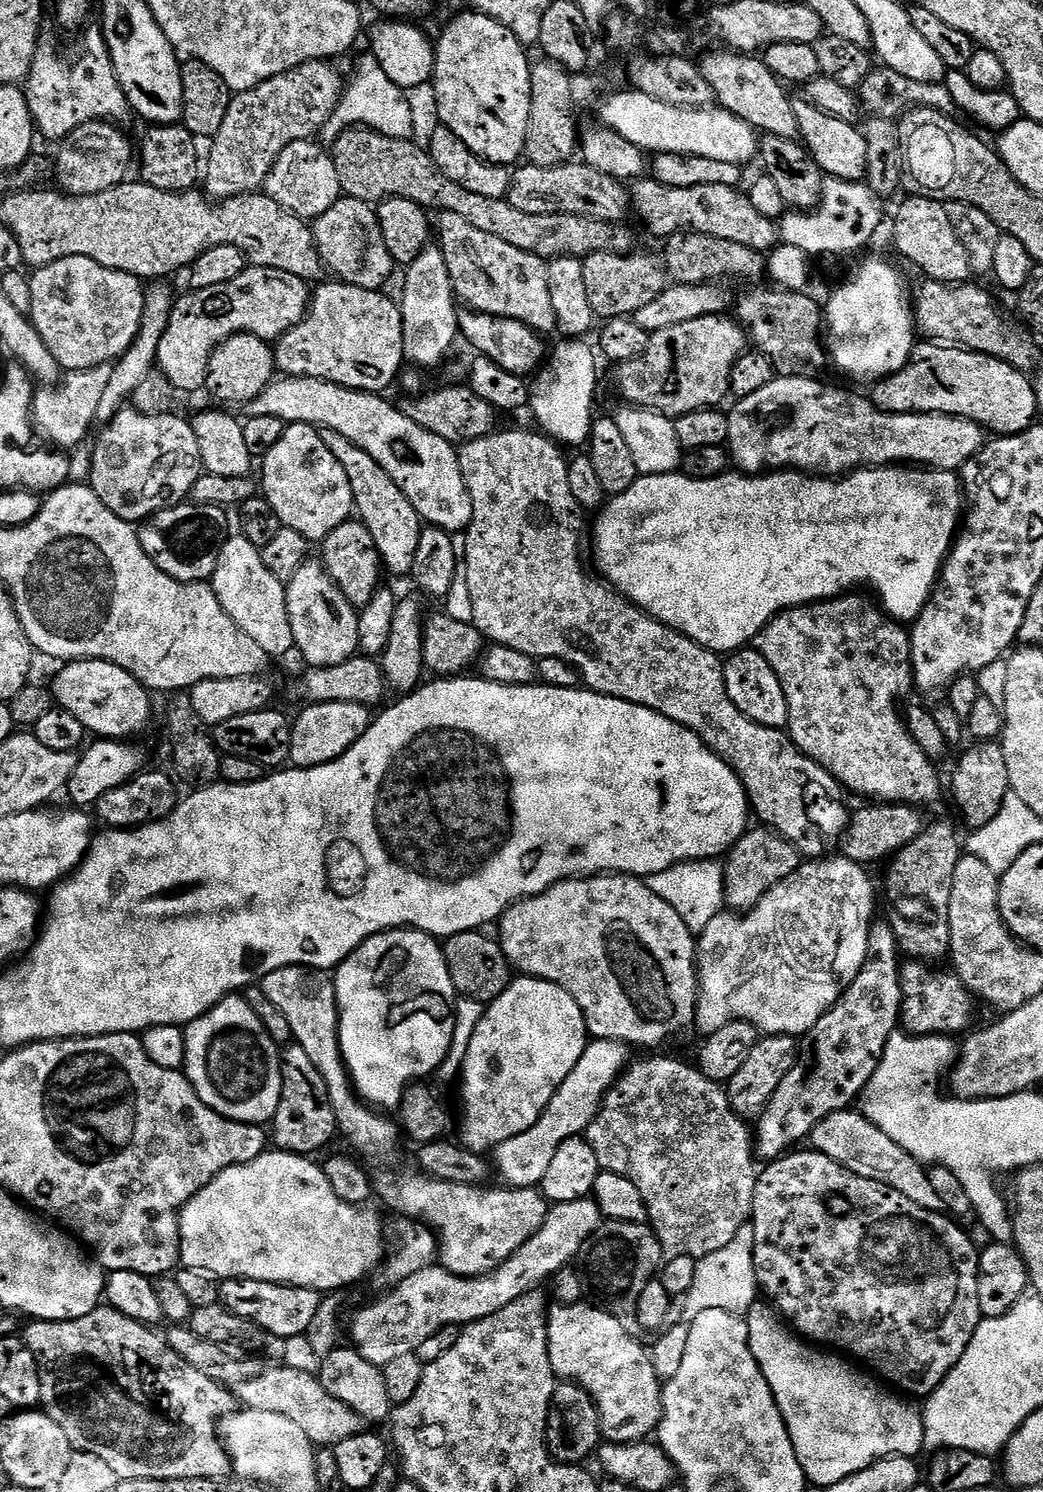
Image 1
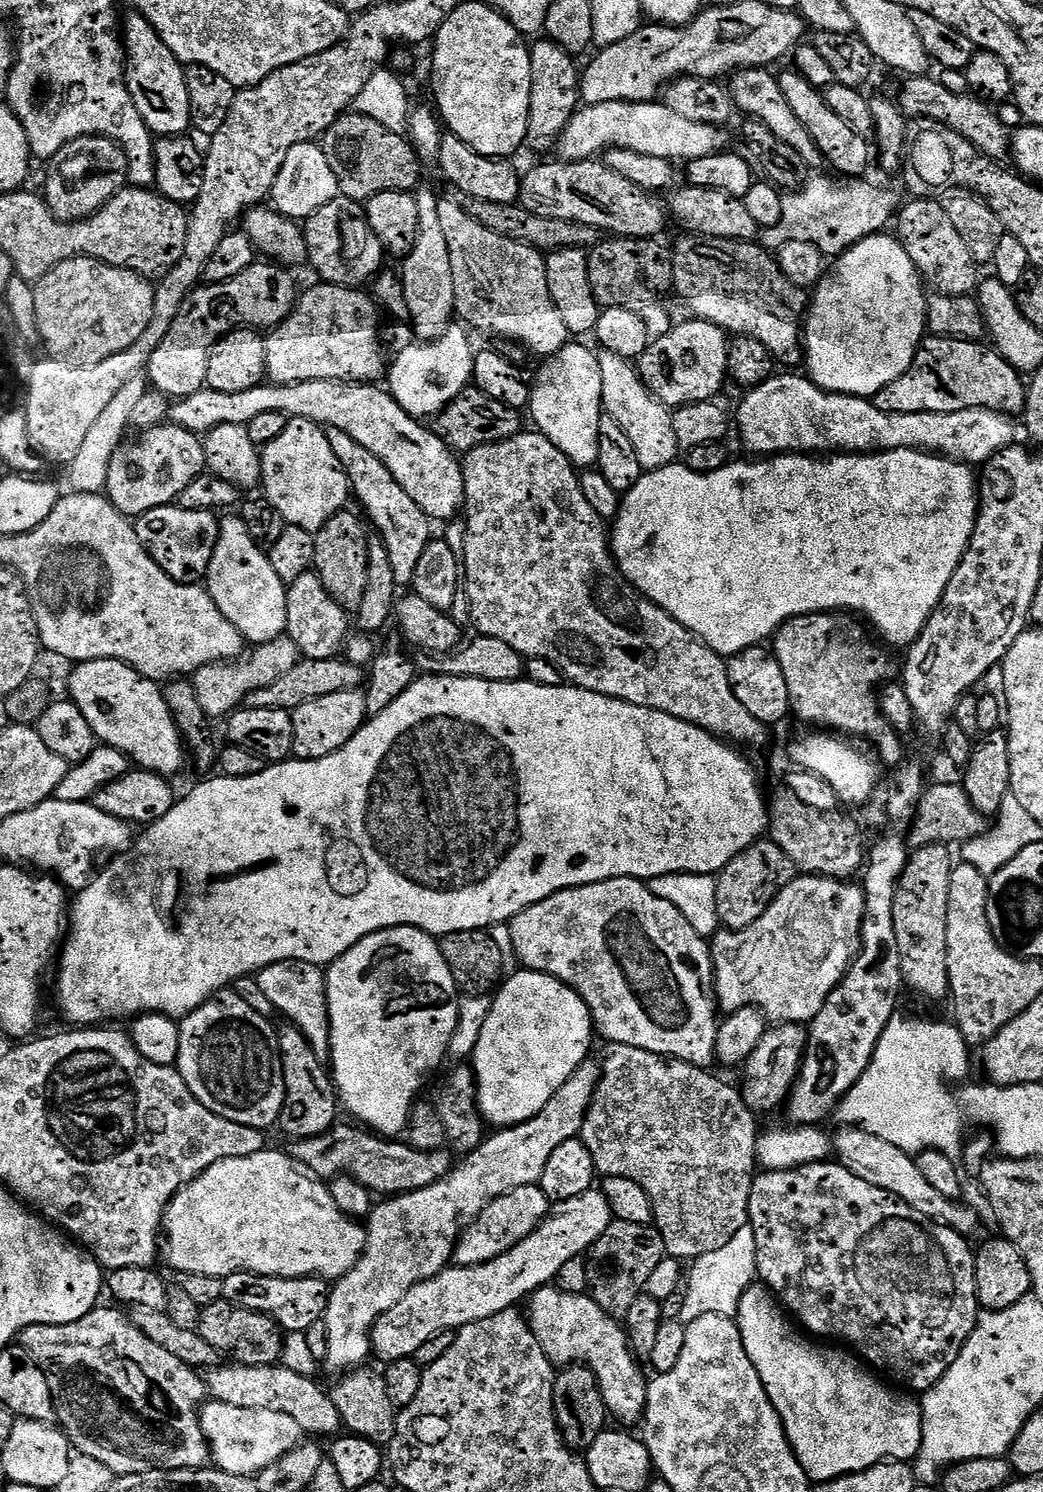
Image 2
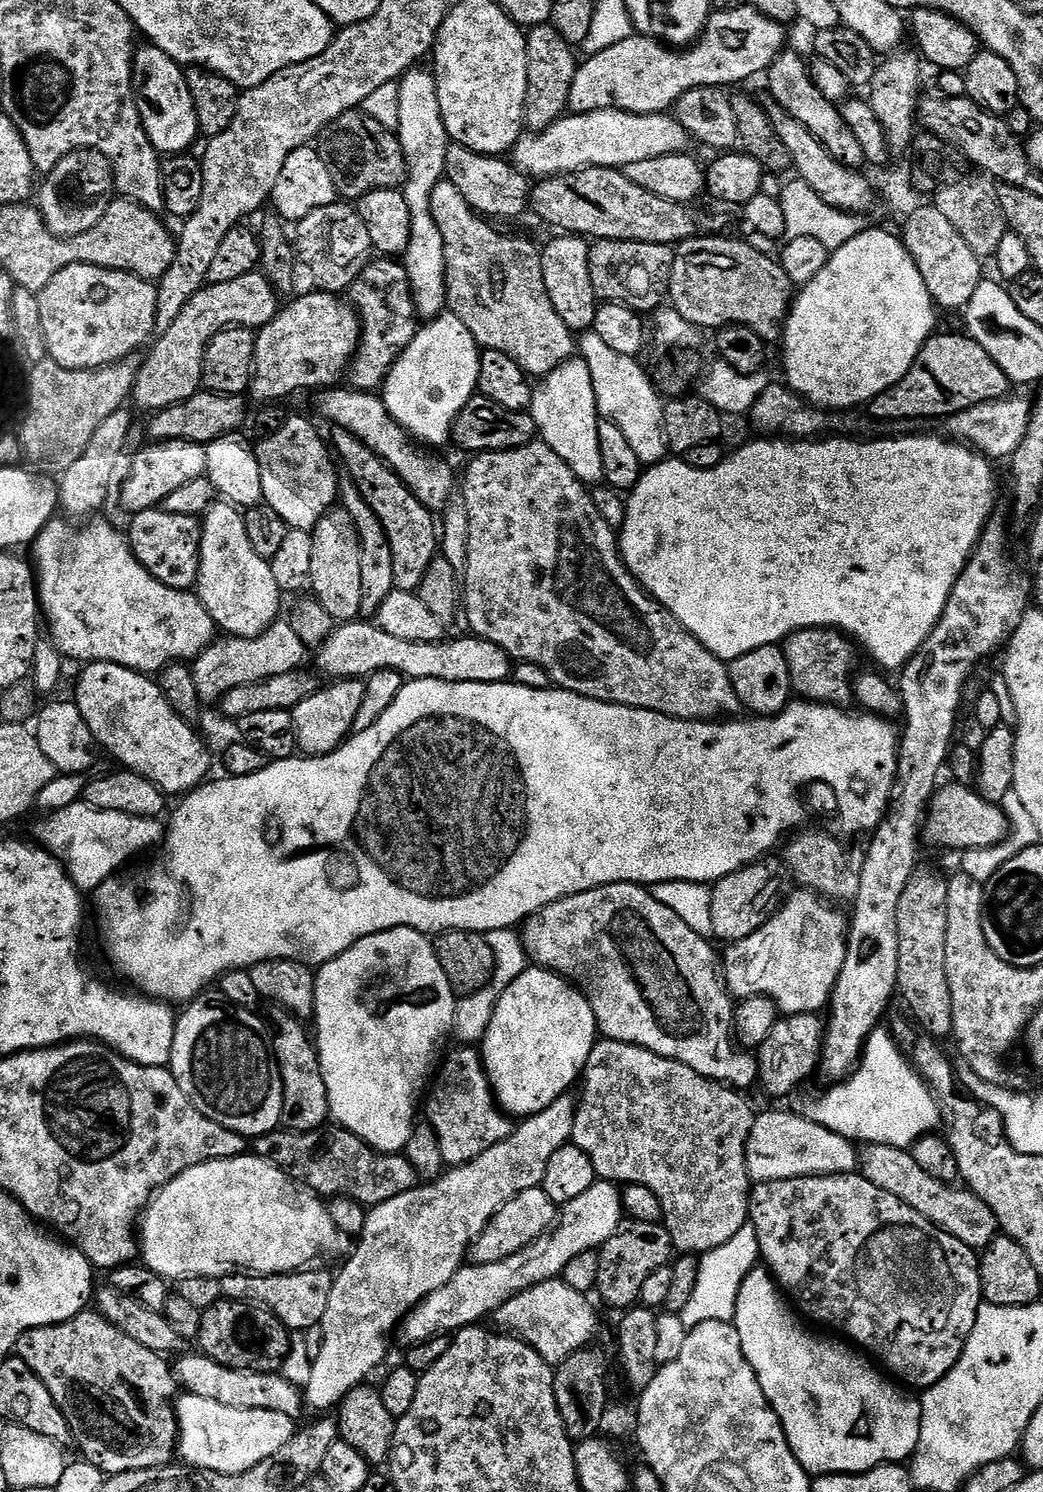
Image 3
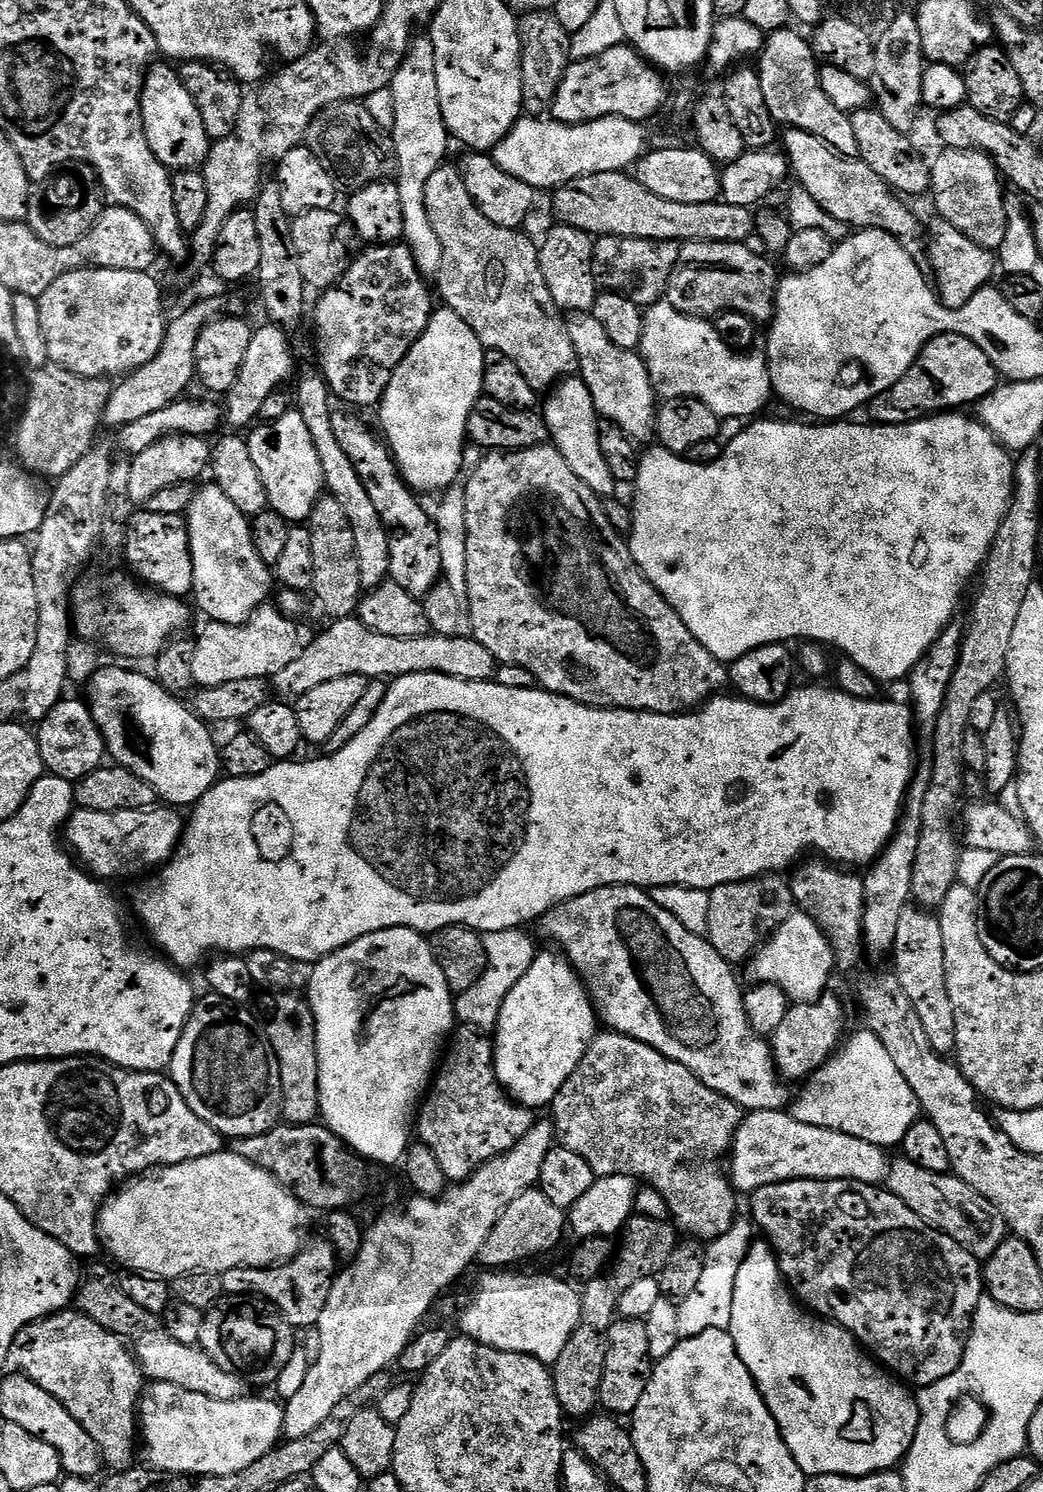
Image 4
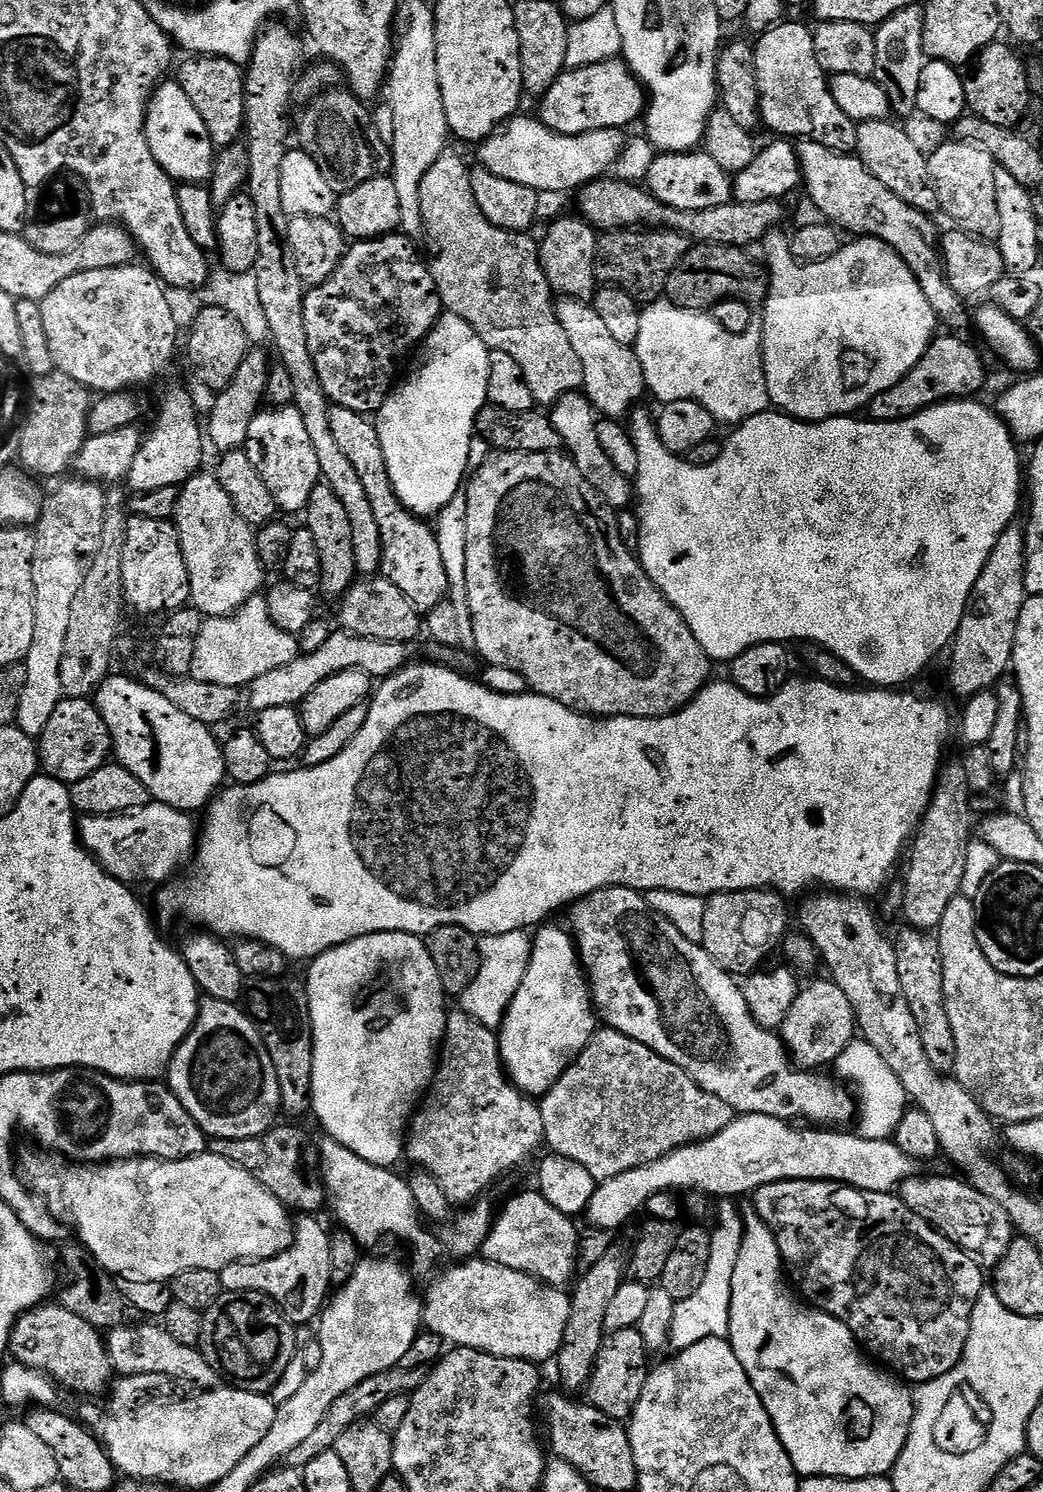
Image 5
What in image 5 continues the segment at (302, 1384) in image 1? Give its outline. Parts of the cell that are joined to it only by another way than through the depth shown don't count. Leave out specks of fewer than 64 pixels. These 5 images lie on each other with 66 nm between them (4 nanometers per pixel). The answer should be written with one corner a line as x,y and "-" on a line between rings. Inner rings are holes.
144,1323
148,1324
140,1324
137,1328
121,1326
107,1333
108,1360
117,1373
120,1371
124,1376
144,1376
147,1372
153,1372
156,1376
169,1376
172,1380
185,1380
188,1384
204,1384
200,1386
217,1383
218,1373
206,1362
199,1347
182,1346
182,1342
170,1338
163,1326
156,1325
155,1328
152,1325
155,1323

